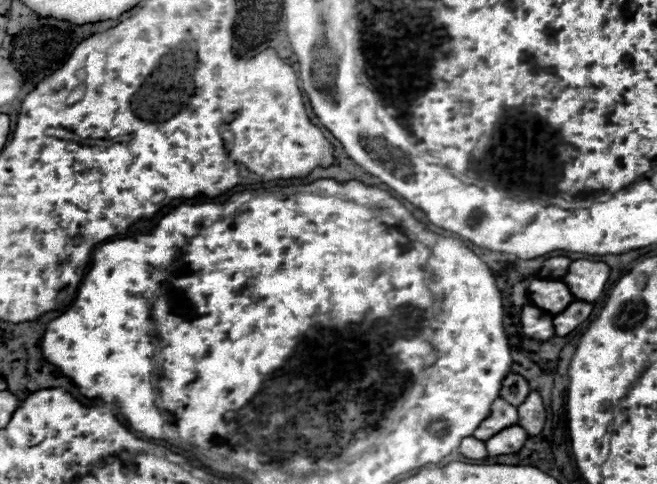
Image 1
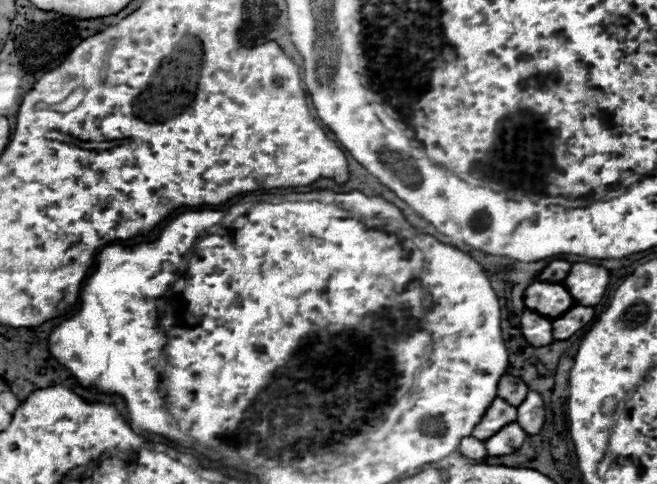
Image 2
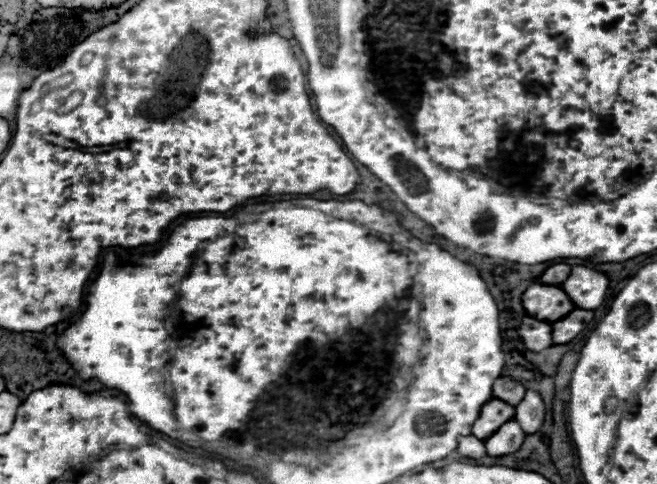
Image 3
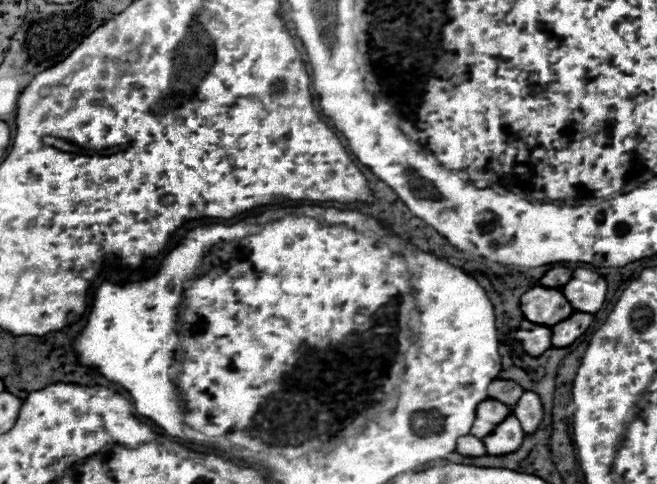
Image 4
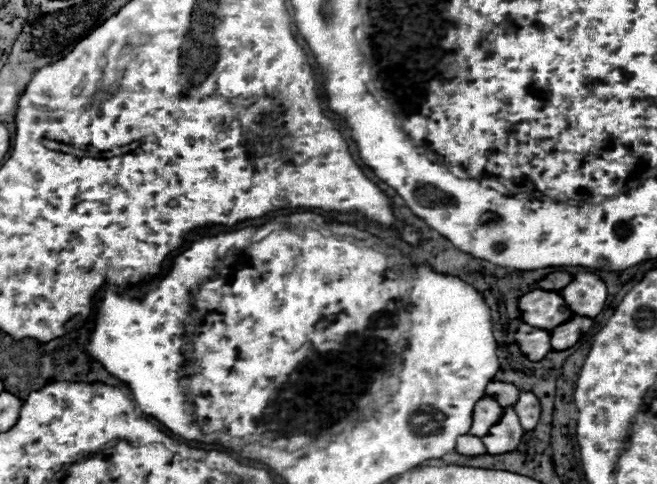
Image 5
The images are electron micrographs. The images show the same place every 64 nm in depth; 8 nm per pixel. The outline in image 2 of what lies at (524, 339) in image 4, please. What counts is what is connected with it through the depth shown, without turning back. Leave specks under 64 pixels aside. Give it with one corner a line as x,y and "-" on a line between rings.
524,310
520,326
522,326
522,336
534,348
548,346
554,342
552,340
552,320
546,316
538,316
536,312

